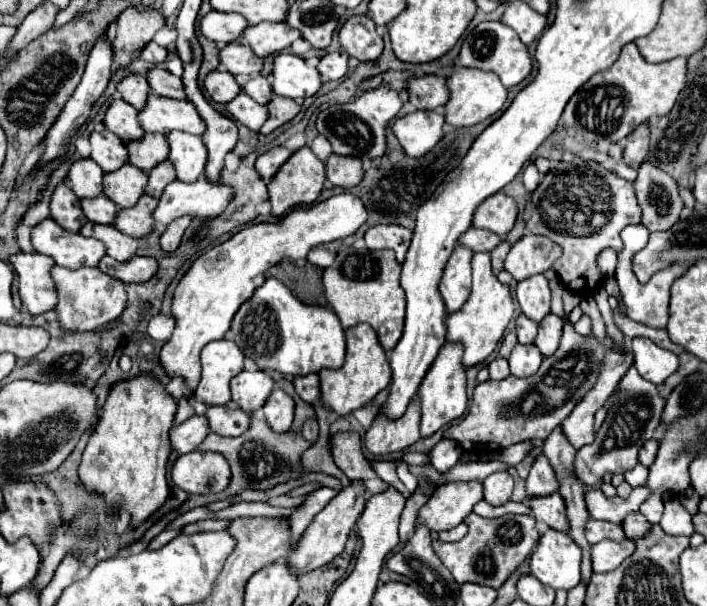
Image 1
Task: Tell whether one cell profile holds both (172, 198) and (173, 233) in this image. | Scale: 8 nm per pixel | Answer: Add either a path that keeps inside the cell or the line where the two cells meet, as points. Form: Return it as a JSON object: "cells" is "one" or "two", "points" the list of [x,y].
{"cells":"two","points":[[166,226],[168,226],[170,222],[175,221],[176,218],[184,217],[185,215],[189,215],[189,217],[191,217]]}

